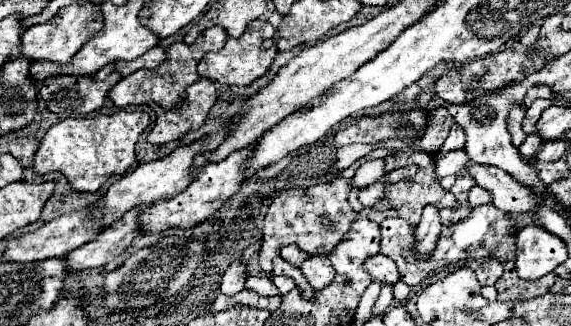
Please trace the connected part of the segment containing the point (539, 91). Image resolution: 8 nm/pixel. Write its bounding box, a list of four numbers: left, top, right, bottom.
[523,85,553,108]

